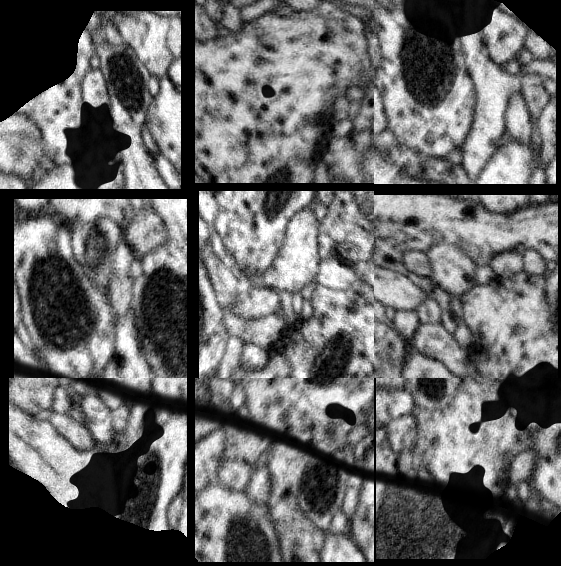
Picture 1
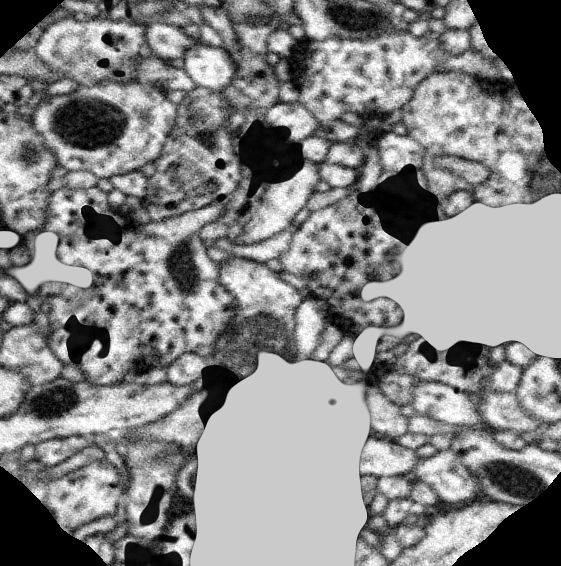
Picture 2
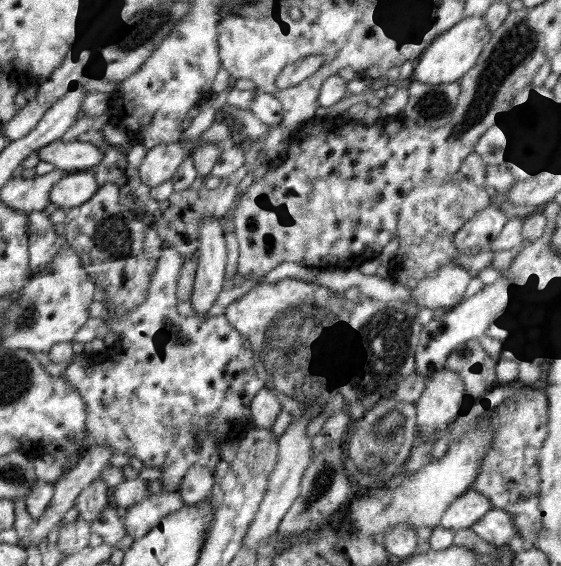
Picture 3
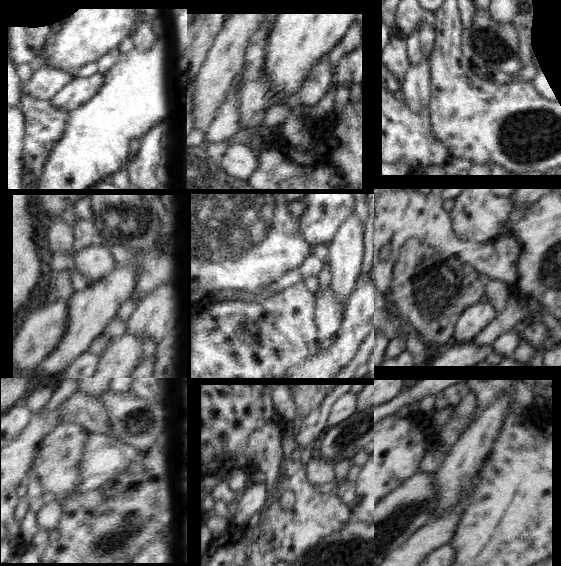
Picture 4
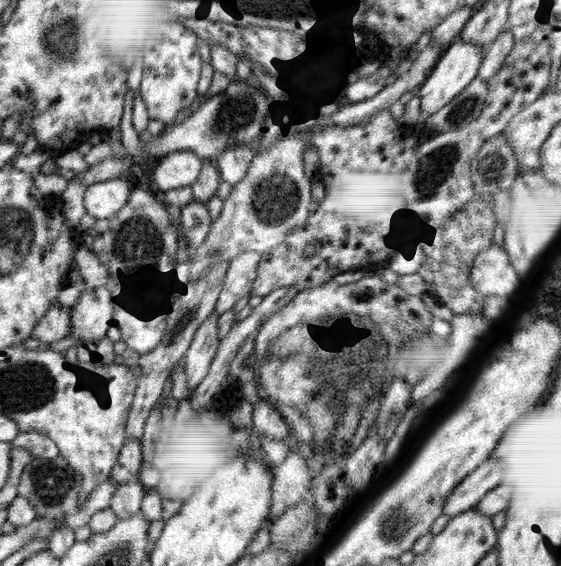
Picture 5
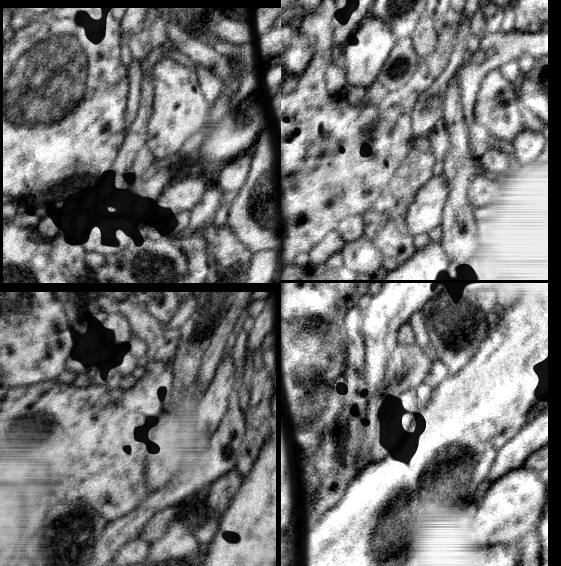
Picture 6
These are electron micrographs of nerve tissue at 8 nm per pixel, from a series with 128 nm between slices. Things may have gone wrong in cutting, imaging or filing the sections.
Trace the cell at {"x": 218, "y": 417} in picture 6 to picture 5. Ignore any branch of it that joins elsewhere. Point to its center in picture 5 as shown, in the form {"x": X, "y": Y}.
{"x": 200, "y": 356}

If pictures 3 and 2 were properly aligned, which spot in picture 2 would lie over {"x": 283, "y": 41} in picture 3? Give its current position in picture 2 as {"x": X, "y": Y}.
{"x": 471, "y": 135}

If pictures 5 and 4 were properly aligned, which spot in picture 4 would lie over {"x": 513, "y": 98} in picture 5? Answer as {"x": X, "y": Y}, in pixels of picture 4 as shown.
{"x": 120, "y": 494}

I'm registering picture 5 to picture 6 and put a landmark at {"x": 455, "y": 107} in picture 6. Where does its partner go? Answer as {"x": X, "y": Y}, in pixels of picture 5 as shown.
{"x": 523, "y": 155}

